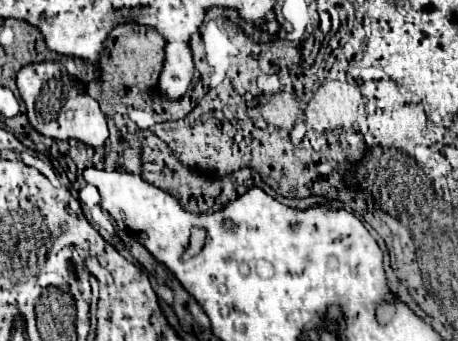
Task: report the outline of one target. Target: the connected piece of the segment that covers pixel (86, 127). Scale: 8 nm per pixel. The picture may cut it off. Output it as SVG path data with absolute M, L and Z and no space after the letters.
M60 62L28 64L18 72L18 92L26 104L26 116L30 126L46 138L54 140L78 140L90 148L100 148L108 138L106 118L100 106L80 86L74 86L70 74Z

